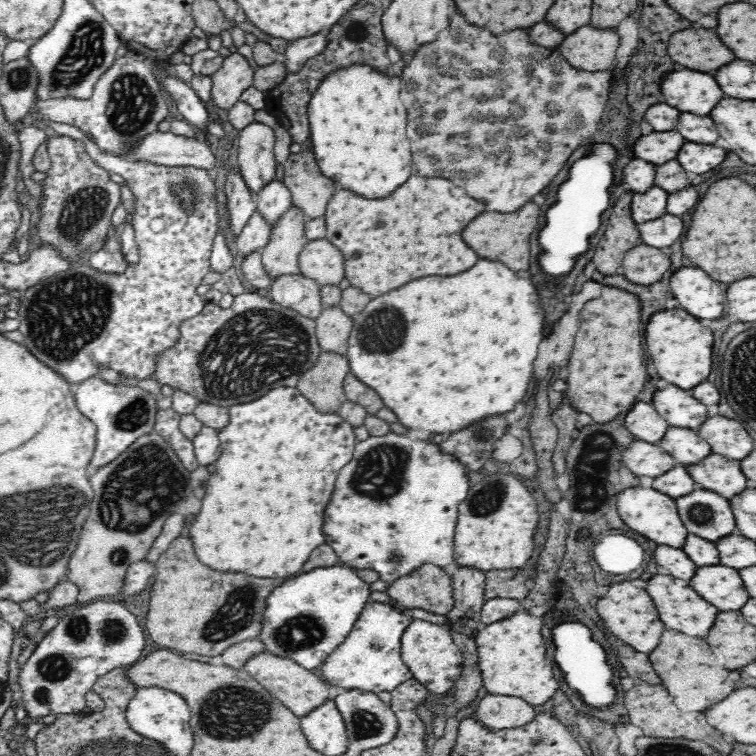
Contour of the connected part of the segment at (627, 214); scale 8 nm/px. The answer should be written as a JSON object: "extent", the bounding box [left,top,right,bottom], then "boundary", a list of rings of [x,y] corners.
{"extent":[594,191,641,275],"boundary":[[[632,191],[623,192],[612,210],[614,214],[608,220],[608,228],[594,252],[594,264],[600,274],[616,275],[622,271],[623,259],[626,252],[641,244],[637,222],[632,218]]]}

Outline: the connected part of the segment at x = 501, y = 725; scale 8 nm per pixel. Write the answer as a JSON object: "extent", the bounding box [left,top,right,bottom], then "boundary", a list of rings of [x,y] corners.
{"extent":[476,695,536,730],"boundary":[[[486,695],[476,708],[476,720],[490,730],[514,730],[536,718],[532,705],[517,696]]]}

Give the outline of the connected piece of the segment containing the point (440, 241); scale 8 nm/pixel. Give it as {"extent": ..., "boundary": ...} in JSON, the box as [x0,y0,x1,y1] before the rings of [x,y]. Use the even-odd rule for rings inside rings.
{"extent":[324,176,484,299],"boundary":[[[410,176],[402,188],[384,200],[368,200],[354,195],[350,190],[337,188],[328,200],[324,214],[327,229],[325,240],[340,250],[344,260],[344,278],[350,286],[368,294],[371,299],[380,298],[386,292],[422,276],[454,276],[466,268],[472,268],[478,262],[478,256],[464,244],[462,230],[472,216],[478,216],[480,212],[484,212],[482,202],[470,198],[464,188],[440,178]]]}

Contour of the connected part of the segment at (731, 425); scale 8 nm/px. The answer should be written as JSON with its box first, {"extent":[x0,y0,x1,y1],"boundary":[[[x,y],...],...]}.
{"extent":[698,416,754,460],"boundary":[[[712,416],[704,420],[702,428],[698,428],[698,436],[712,446],[714,454],[722,454],[732,460],[742,460],[754,448],[746,428],[740,422],[724,416]]]}

